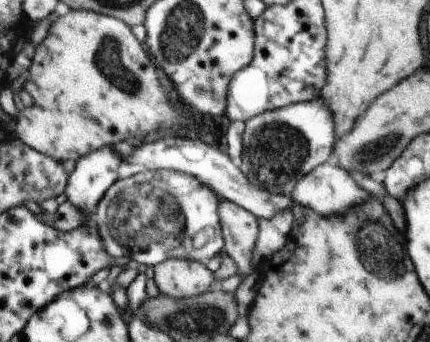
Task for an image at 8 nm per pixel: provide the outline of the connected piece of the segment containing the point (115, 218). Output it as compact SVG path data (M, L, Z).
M172 169L147 170L125 180L118 179L96 207L92 224L113 259L130 257L148 267L168 259L192 259L207 264L225 246L219 196L196 176Z

